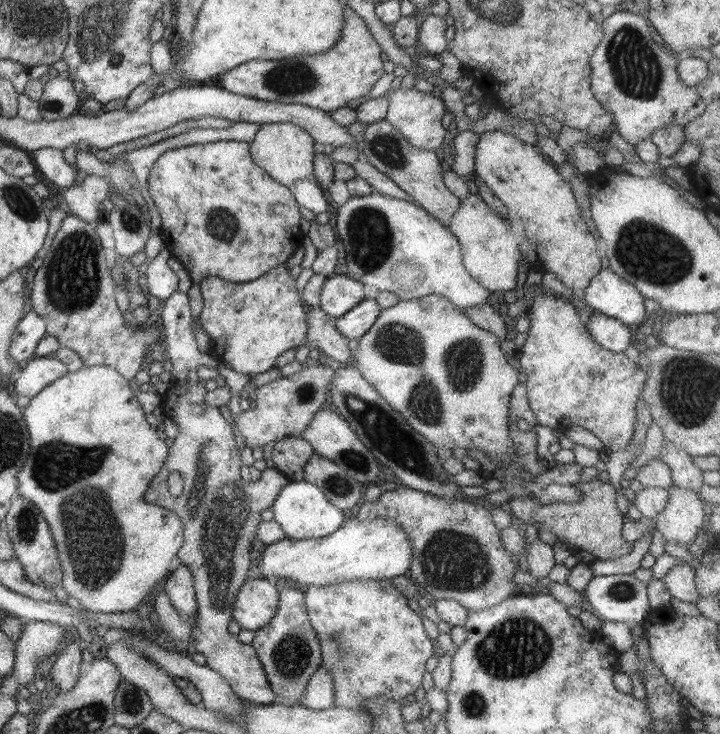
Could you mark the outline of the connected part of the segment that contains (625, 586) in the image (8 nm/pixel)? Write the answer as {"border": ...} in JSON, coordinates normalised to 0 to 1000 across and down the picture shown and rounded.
{"border":[[[878,782],[825,785],[808,808],[826,837],[840,846],[894,850],[904,832],[897,796]]]}

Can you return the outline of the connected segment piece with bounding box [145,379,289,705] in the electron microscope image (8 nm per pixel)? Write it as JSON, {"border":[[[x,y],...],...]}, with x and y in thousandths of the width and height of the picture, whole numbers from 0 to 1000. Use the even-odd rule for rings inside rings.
{"border":[[[274,516],[271,523],[263,519],[244,523],[235,542],[222,546],[221,553],[226,556],[228,567],[244,578],[249,591],[242,598],[240,605],[233,612],[231,627],[221,646],[207,657],[201,681],[207,687],[218,687],[240,698],[242,703],[251,711],[254,738],[246,751],[250,768],[257,771],[268,787],[268,802],[274,822],[274,837],[268,842],[268,849],[274,861],[268,873],[268,886],[285,895],[285,906],[297,913],[313,925],[321,940],[338,956],[354,960],[376,960],[382,956],[382,947],[371,931],[371,922],[365,916],[363,903],[351,881],[338,877],[328,865],[315,860],[315,850],[322,843],[324,816],[326,808],[332,805],[336,794],[343,787],[343,777],[349,768],[349,736],[354,730],[354,722],[364,710],[361,699],[375,693],[385,678],[385,673],[401,655],[396,653],[383,639],[371,638],[361,644],[361,651],[356,657],[339,657],[333,649],[333,613],[322,591],[322,584],[310,569],[304,554],[285,550],[283,529],[285,518]],[[278,552],[282,560],[276,564],[268,561],[268,553]],[[238,642],[246,642],[254,653],[253,673],[240,678],[231,665],[231,650]]]}

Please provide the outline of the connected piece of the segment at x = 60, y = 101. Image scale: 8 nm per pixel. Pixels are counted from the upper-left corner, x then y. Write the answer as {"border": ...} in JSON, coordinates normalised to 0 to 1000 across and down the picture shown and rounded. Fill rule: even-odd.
{"border":[[[83,105],[68,106],[58,116],[58,128],[51,138],[54,158],[64,165],[86,162],[101,155],[108,142],[100,112]]]}

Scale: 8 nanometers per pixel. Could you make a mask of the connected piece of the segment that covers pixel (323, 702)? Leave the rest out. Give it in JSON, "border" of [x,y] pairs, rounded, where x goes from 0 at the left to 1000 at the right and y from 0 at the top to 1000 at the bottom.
{"border":[[[446,906],[426,929],[418,950],[418,960],[431,966],[449,967],[463,962],[464,954],[463,924]]]}

